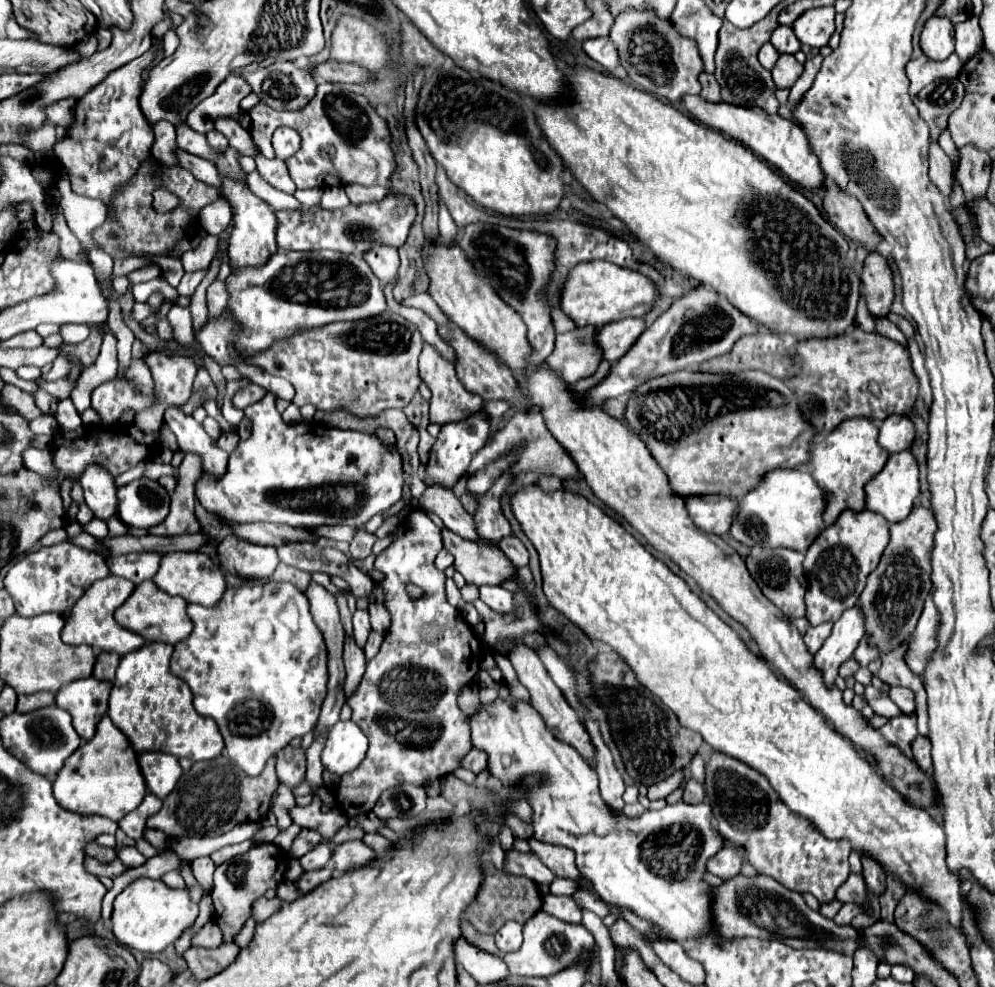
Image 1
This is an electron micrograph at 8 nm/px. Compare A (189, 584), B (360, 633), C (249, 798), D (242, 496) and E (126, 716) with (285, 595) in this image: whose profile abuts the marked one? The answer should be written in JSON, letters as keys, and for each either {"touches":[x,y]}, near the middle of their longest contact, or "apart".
{"A":{"touches":[207,606]},"B":"apart","C":{"touches":[243,770]},"D":"apart","E":{"touches":[192,700]}}

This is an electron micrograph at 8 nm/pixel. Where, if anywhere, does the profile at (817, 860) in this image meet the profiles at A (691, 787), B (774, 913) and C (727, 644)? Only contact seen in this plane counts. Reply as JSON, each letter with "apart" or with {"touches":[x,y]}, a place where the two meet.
{"A":{"touches":[704,791]},"B":{"touches":[780,883]},"C":{"touches":[781,798]}}

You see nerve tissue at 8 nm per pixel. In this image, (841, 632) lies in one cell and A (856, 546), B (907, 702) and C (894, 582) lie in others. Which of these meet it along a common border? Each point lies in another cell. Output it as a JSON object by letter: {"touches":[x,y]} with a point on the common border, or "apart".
{"A":{"touches":[843,612]},"B":"apart","C":{"touches":[863,619]}}

